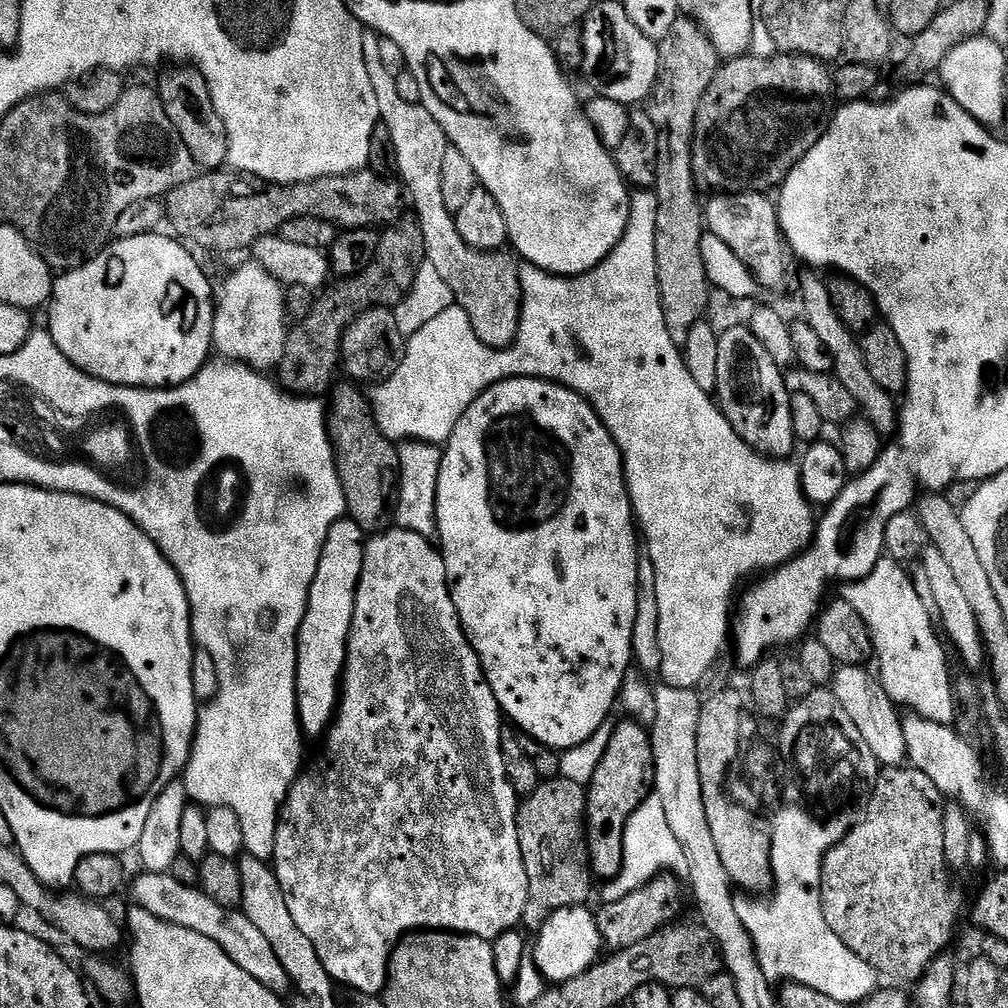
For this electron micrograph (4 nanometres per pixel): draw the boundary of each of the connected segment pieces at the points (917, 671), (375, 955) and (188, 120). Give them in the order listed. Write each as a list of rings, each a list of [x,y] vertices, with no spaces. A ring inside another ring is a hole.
[[[881,557],[874,570],[870,570],[870,574],[864,580],[853,580],[843,585],[842,598],[850,602],[850,606],[854,606],[858,614],[862,614],[866,626],[872,631],[873,653],[880,668],[878,678],[891,700],[899,707],[908,707],[915,715],[926,717],[928,721],[950,726],[955,723],[954,682],[944,666],[944,648],[934,632],[936,628],[931,611],[918,597],[915,579],[907,572],[899,560]]]
[[[393,526],[386,532],[373,535],[364,546],[336,719],[323,737],[324,753],[313,762],[312,768],[305,767],[301,771],[288,791],[280,810],[272,855],[282,894],[286,894],[286,906],[290,906],[290,915],[294,917],[298,930],[310,938],[314,950],[318,950],[318,958],[322,958],[322,966],[326,966],[326,974],[330,974],[337,985],[345,984],[348,990],[361,992],[369,998],[379,997],[388,984],[388,963],[396,943],[413,932],[460,932],[464,936],[495,942],[501,934],[513,931],[523,921],[528,879],[522,846],[518,842],[518,797],[514,786],[510,786],[502,758],[501,727],[500,703],[494,698],[494,690],[490,690],[484,667],[458,618],[452,591],[448,588],[443,552],[433,541],[422,538],[422,534],[414,534],[405,528]]]
[[[172,66],[168,76],[158,83],[160,101],[166,106],[166,118],[174,122],[182,142],[186,142],[186,150],[190,150],[190,158],[194,158],[197,169],[220,170],[229,163],[230,141],[226,134],[224,120],[218,118],[218,110],[212,104],[212,95],[208,89],[206,78],[200,71],[191,66]]]

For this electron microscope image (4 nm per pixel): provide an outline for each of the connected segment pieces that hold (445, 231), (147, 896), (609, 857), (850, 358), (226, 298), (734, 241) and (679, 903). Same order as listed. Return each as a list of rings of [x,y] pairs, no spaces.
[[[366,30],[363,34],[362,52],[365,55],[370,83],[374,89],[374,98],[378,102],[380,123],[386,126],[386,130],[390,130],[390,138],[394,138],[394,151],[398,154],[399,183],[410,201],[411,211],[412,208],[416,211],[414,219],[424,235],[424,255],[427,263],[432,264],[434,270],[438,270],[439,276],[446,281],[446,286],[450,286],[455,303],[462,310],[466,310],[474,326],[474,334],[478,334],[478,338],[482,338],[486,346],[497,350],[509,348],[515,342],[520,329],[520,306],[524,302],[524,291],[520,288],[520,264],[511,251],[480,252],[476,248],[471,248],[462,238],[462,234],[458,234],[455,215],[450,210],[446,210],[446,201],[442,199],[442,158],[446,158],[446,150],[450,146],[448,139],[442,126],[434,122],[434,118],[426,111],[423,104],[405,102],[398,95],[396,77],[383,67],[379,53],[380,39],[376,32]]]
[[[142,872],[139,875],[133,886],[132,883],[130,886],[133,903],[137,907],[146,909],[148,913],[172,925],[182,926],[183,929],[193,930],[208,938],[222,949],[230,962],[234,962],[234,966],[239,966],[241,970],[246,970],[246,974],[258,978],[258,982],[262,982],[266,990],[281,994],[289,991],[290,981],[286,970],[282,970],[282,962],[278,962],[278,954],[274,954],[274,946],[255,928],[254,922],[246,918],[242,910],[219,906],[218,902],[214,902],[199,888],[182,885],[171,873]]]
[[[632,720],[619,721],[592,780],[586,785],[588,858],[592,861],[592,874],[597,881],[613,880],[622,870],[624,831],[638,806],[642,806],[642,802],[653,791],[655,782],[654,750],[649,729]]]
[[[808,270],[808,273],[800,280],[800,300],[804,303],[802,319],[808,323],[813,330],[822,337],[822,343],[826,350],[830,350],[832,359],[832,372],[850,390],[850,395],[854,397],[857,409],[862,413],[863,419],[868,420],[874,430],[880,432],[881,437],[888,438],[897,431],[898,428],[898,400],[893,393],[882,390],[878,382],[874,382],[870,370],[866,370],[866,358],[862,358],[862,350],[857,333],[851,332],[838,318],[838,310],[834,310],[834,302],[830,302],[830,290],[827,283],[819,280],[817,273]]]
[[[247,262],[228,276],[224,289],[219,289],[215,301],[216,317],[212,343],[221,357],[247,364],[257,370],[279,369],[286,350],[290,328],[286,323],[285,285],[275,280],[260,264]]]
[[[737,192],[735,194],[716,194],[712,201],[704,204],[704,223],[707,231],[713,232],[730,250],[734,250],[737,258],[750,270],[757,285],[764,288],[780,288],[788,280],[789,253],[786,251],[784,233],[780,230],[780,213],[777,205],[768,201],[769,197],[762,192]]]
[[[661,874],[656,877],[655,880],[651,880],[646,886],[639,887],[638,890],[634,890],[633,894],[626,895],[625,898],[619,899],[614,903],[603,903],[596,914],[596,925],[599,928],[601,941],[611,951],[618,951],[622,949],[628,949],[630,946],[637,945],[638,942],[645,941],[651,934],[656,933],[658,930],[664,928],[666,924],[673,923],[677,919],[676,916],[684,908],[684,890],[686,894],[686,888],[679,884],[677,877],[672,874]]]

